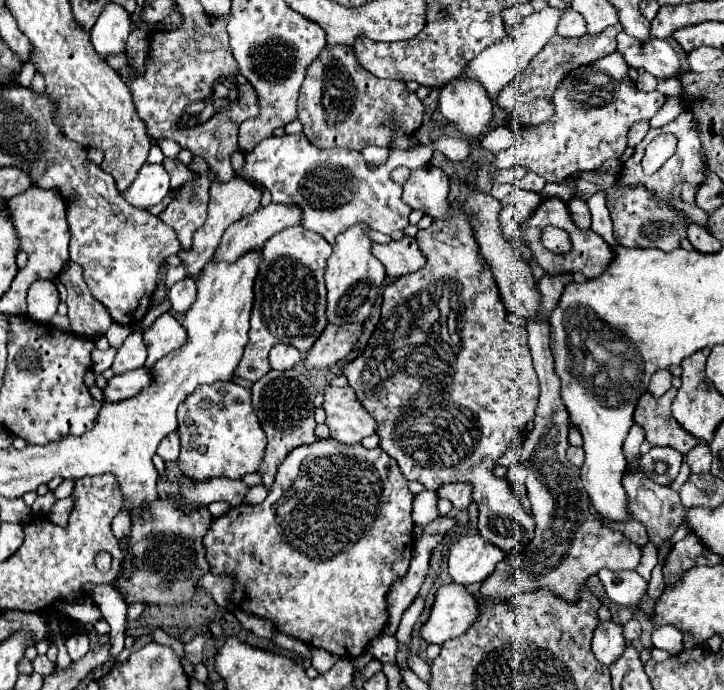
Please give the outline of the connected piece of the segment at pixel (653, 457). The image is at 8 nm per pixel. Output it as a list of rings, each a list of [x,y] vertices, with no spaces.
[[[653,446],[641,458],[641,468],[643,468],[643,474],[649,476],[653,482],[669,486],[677,478],[681,462],[683,462],[683,456],[677,450]]]

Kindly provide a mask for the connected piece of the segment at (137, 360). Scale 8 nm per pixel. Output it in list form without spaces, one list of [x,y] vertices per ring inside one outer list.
[[[133,332],[119,348],[111,368],[115,374],[123,374],[123,372],[129,372],[135,368],[143,368],[145,358],[147,358],[147,346],[141,338],[141,332]]]

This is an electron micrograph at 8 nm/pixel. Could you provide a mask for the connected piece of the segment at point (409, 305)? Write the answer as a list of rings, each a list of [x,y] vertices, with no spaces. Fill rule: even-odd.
[[[459,200],[449,202],[449,218],[439,218],[433,220],[433,224],[425,230],[419,230],[415,240],[419,242],[421,250],[427,256],[427,264],[415,272],[415,274],[407,274],[397,278],[391,286],[387,286],[385,294],[383,294],[383,306],[381,306],[381,320],[373,332],[373,336],[369,338],[369,344],[365,348],[365,352],[355,358],[351,364],[347,364],[343,368],[343,374],[349,380],[349,386],[355,388],[357,398],[363,402],[363,406],[371,412],[371,416],[377,420],[377,436],[381,438],[381,448],[397,460],[401,472],[405,474],[407,480],[417,480],[421,484],[425,484],[427,490],[439,490],[439,486],[449,484],[449,482],[471,482],[473,484],[473,500],[479,506],[479,534],[483,534],[485,540],[493,542],[495,546],[499,546],[501,550],[505,550],[507,554],[511,554],[513,550],[523,550],[523,546],[527,546],[527,542],[531,542],[533,532],[535,532],[535,522],[533,518],[521,508],[517,496],[511,492],[509,484],[505,480],[499,480],[493,476],[493,468],[497,458],[501,458],[513,444],[517,430],[525,430],[525,424],[529,420],[535,418],[535,406],[539,402],[539,380],[535,378],[535,370],[531,366],[531,356],[529,356],[529,348],[527,348],[527,330],[513,326],[507,320],[507,308],[503,306],[503,300],[499,296],[499,288],[495,284],[495,278],[487,266],[487,260],[479,254],[479,244],[475,242],[475,230],[471,226],[471,218],[469,214],[461,208]],[[417,328],[423,330],[423,334],[415,336],[413,332],[419,332]]]

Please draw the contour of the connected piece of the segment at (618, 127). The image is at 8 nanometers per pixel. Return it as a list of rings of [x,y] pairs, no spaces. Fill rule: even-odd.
[[[619,52],[573,70],[563,86],[555,90],[555,116],[551,122],[517,130],[521,144],[499,152],[495,166],[499,170],[525,166],[545,180],[563,182],[573,172],[597,170],[605,160],[619,158],[627,148],[629,128],[635,122],[649,122],[667,100],[657,90],[637,90],[627,72],[629,66]]]

